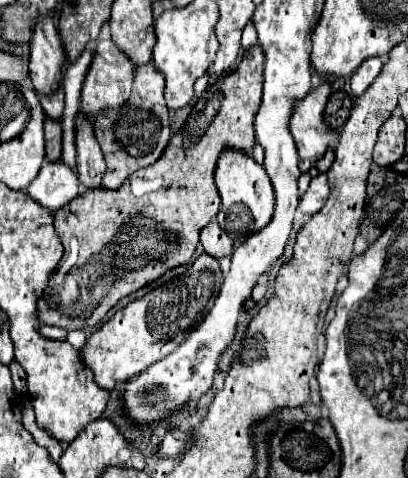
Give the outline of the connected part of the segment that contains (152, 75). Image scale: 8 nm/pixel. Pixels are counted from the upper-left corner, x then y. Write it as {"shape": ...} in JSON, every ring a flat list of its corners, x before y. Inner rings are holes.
{"shape":[[153,62,137,66,129,100,115,110,101,110,95,116,93,122,95,136,101,144,107,162,107,170,101,182,103,188,119,188,129,174,153,164,165,150,171,138,171,130,169,130,169,116,163,98,163,88,165,88,165,78,163,74,159,74,159,70,155,70]]}

